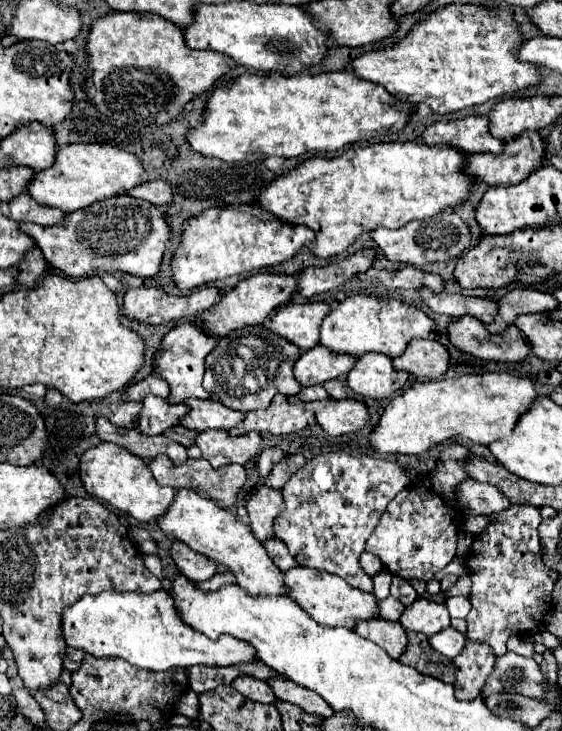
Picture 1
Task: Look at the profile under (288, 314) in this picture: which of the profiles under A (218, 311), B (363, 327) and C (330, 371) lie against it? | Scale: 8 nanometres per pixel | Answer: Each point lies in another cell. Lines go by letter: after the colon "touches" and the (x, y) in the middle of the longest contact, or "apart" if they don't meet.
A: touches (273, 311)
B: touches (321, 323)
C: touches (310, 348)

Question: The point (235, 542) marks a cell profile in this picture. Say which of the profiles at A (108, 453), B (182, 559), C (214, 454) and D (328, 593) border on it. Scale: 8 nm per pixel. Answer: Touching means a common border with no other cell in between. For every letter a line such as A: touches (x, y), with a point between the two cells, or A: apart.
A: touches (167, 509)
B: touches (196, 551)
C: apart
D: touches (286, 584)

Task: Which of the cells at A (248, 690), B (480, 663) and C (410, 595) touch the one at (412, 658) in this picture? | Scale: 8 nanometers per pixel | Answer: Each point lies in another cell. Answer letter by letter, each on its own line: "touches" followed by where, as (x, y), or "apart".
A: apart
B: touches (454, 670)
C: apart

